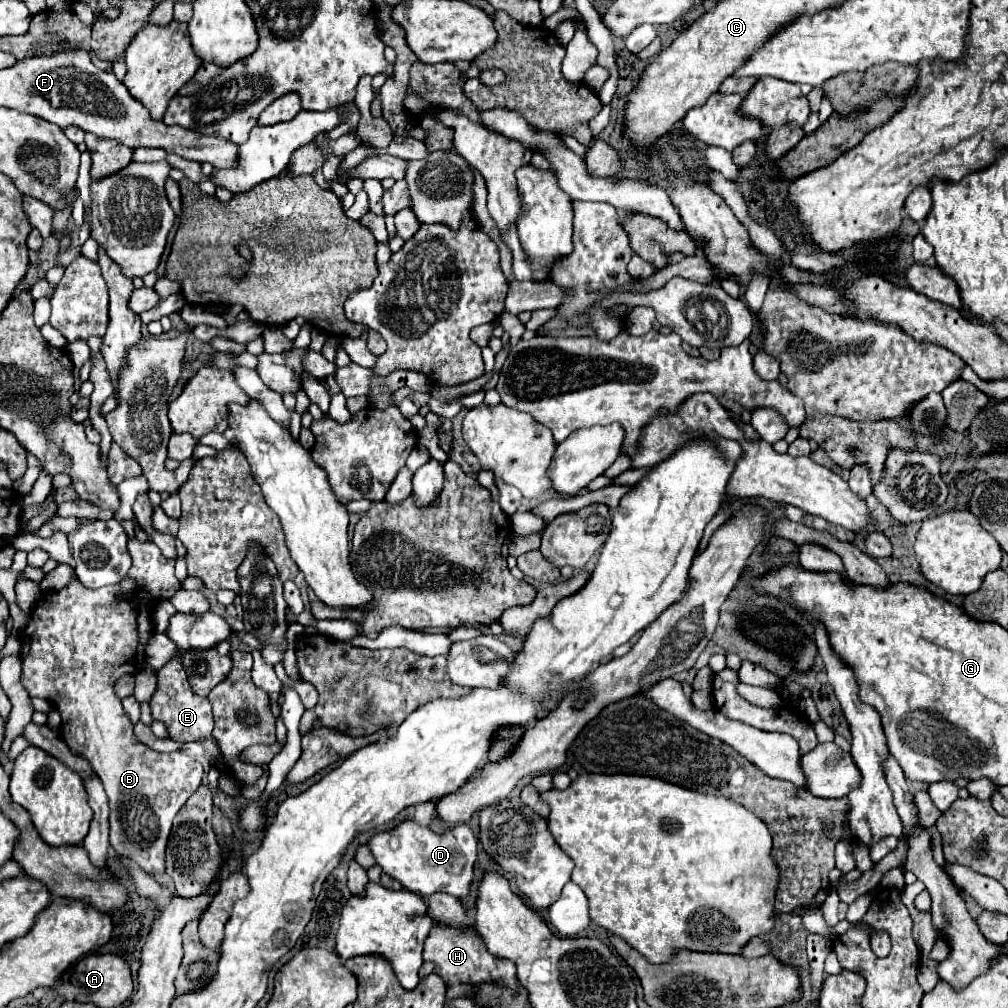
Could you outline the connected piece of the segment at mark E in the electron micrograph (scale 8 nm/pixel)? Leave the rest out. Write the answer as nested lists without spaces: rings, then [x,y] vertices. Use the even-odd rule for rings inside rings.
[[[170,660],[160,672],[158,672],[158,690],[152,696],[152,716],[154,720],[160,720],[168,728],[168,738],[176,742],[196,742],[200,738],[210,738],[214,720],[212,720],[212,706],[206,698],[194,694],[188,686],[184,668],[180,666],[180,660]]]

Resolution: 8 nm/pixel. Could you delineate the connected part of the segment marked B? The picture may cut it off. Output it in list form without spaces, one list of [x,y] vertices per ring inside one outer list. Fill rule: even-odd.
[[[128,538],[128,552],[132,554],[132,568],[126,578],[130,578],[136,588],[126,592],[120,584],[104,586],[98,590],[90,590],[82,586],[82,582],[74,576],[72,582],[52,592],[48,600],[42,598],[36,602],[30,612],[30,620],[24,628],[24,656],[22,656],[22,684],[34,698],[44,698],[56,706],[62,716],[62,738],[68,748],[90,762],[92,770],[104,782],[104,790],[110,800],[110,844],[120,856],[136,860],[148,874],[164,872],[164,850],[168,842],[168,834],[172,828],[172,820],[190,794],[202,782],[202,764],[182,752],[160,754],[146,744],[138,742],[134,736],[134,726],[126,712],[120,706],[120,698],[114,692],[114,684],[124,674],[138,674],[144,668],[144,648],[152,638],[152,608],[150,602],[170,600],[176,590],[180,590],[180,582],[174,576],[174,560],[168,560],[160,554],[156,544],[140,542],[136,538]]]

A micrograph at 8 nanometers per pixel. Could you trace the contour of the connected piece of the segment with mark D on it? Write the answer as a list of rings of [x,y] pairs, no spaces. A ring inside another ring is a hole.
[[[406,820],[392,832],[380,832],[372,836],[368,848],[372,850],[380,868],[410,892],[422,896],[446,892],[454,898],[466,898],[470,894],[478,840],[468,824],[458,824],[452,830],[438,834],[414,820]]]

